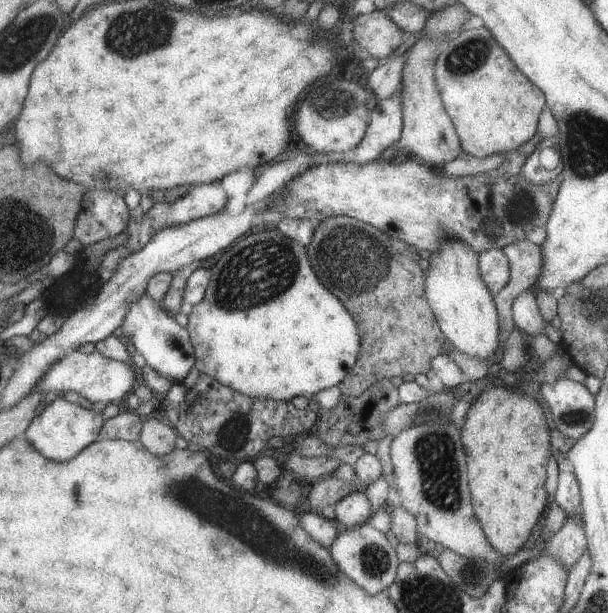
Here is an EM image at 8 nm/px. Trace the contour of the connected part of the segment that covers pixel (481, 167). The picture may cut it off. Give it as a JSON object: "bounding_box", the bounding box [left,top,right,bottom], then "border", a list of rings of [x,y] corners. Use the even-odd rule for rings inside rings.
{"bounding_box":[440,151,507,177],"border":[[[461,151],[457,154],[455,160],[442,164],[440,169],[446,175],[453,177],[475,176],[496,170],[506,158],[507,155],[505,154],[493,154],[485,158],[475,158]]]}

